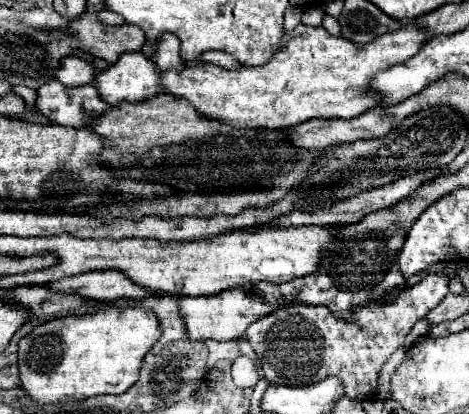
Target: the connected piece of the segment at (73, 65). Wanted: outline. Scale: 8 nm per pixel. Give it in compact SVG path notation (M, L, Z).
M64 56L54 76L66 86L86 86L94 82L94 66L78 56Z

